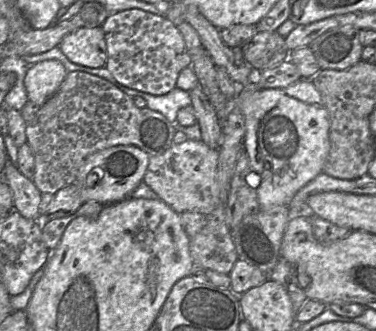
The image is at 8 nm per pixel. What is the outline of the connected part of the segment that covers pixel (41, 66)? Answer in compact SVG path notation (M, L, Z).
M47 60L32 66L24 79L28 101L43 105L58 92L67 73L58 60Z

